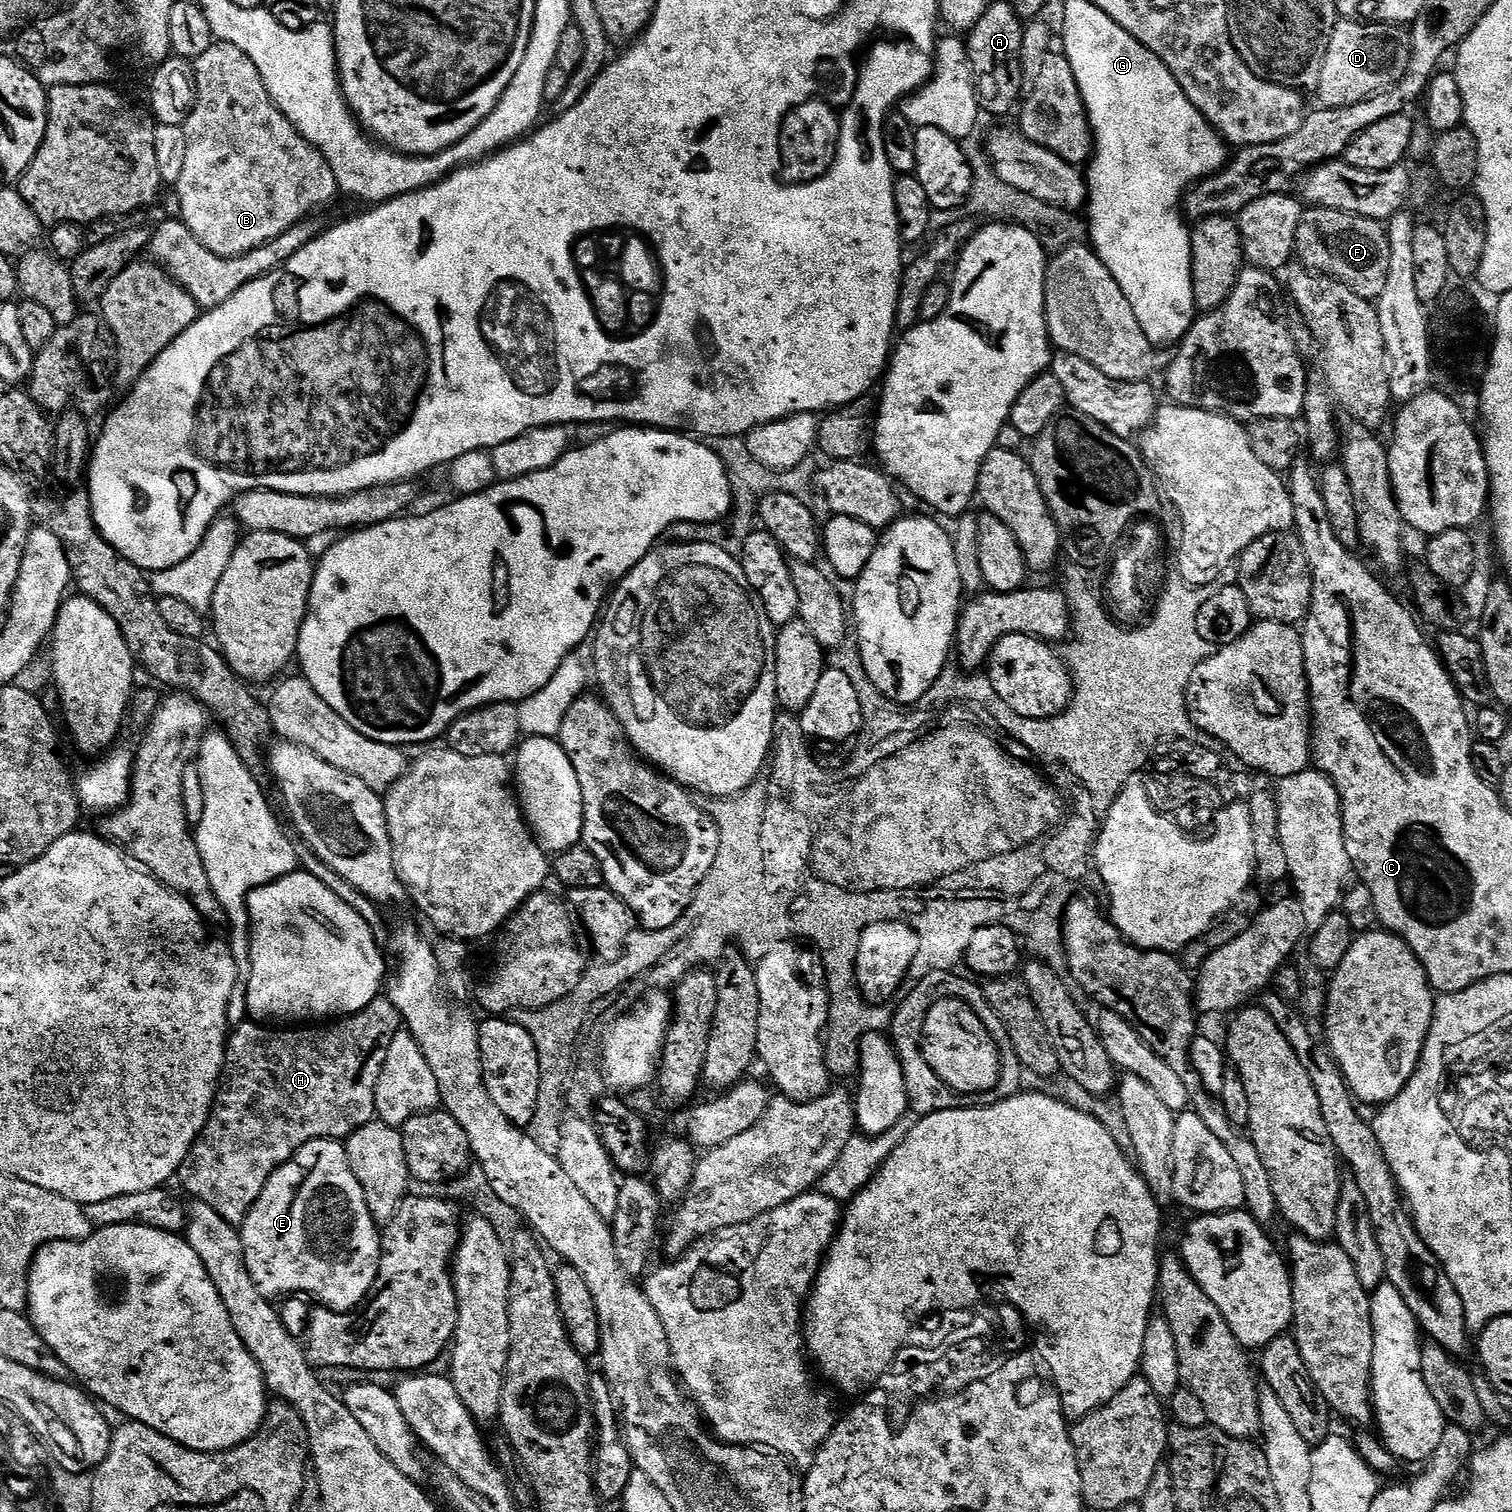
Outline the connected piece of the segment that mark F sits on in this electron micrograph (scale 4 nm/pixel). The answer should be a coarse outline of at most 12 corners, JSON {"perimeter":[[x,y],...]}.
{"perimeter":[[1309,207],[1303,267],[1379,300],[1390,270],[1381,221]]}

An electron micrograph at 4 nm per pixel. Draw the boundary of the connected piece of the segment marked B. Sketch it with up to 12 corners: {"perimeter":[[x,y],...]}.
{"perimeter":[[194,61],[178,216],[219,256],[338,196],[258,66]]}

